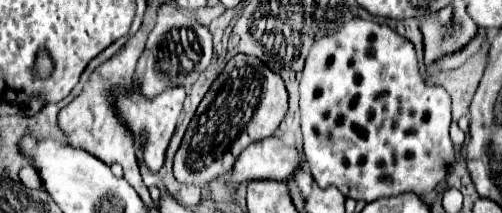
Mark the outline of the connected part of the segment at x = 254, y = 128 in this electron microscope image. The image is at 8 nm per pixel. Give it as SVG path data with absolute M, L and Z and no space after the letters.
M236 54L234 58L230 58L226 62L222 74L214 80L214 84L202 98L192 122L188 124L188 130L186 130L182 144L174 158L174 176L180 182L188 182L188 184L196 182L200 186L204 186L204 182L208 182L212 178L222 176L224 172L228 172L232 168L236 154L240 154L248 144L274 134L274 130L280 126L286 110L288 110L288 92L286 92L280 72L270 70L258 58L252 58L246 54Z

